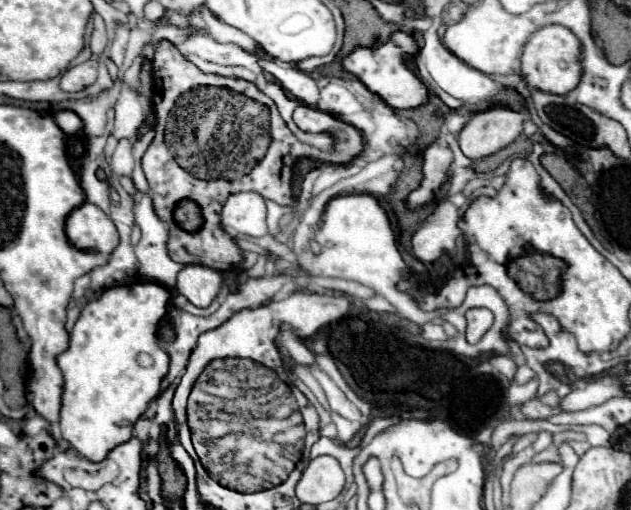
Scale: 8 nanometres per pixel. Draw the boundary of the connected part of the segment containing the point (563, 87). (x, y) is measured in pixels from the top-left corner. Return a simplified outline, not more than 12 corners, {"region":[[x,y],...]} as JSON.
{"region":[[563,25],[525,45],[527,85],[567,95],[583,75],[583,45]]}

